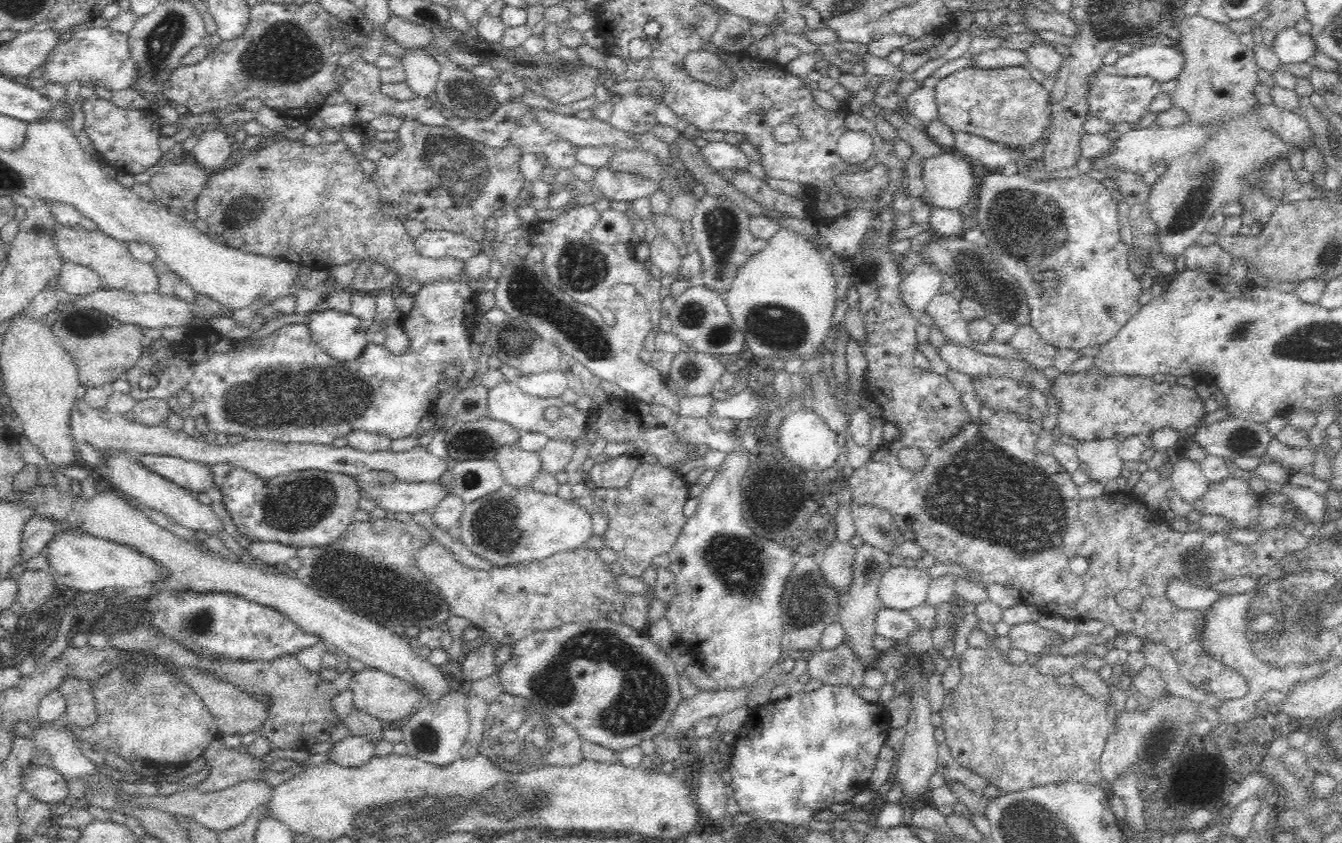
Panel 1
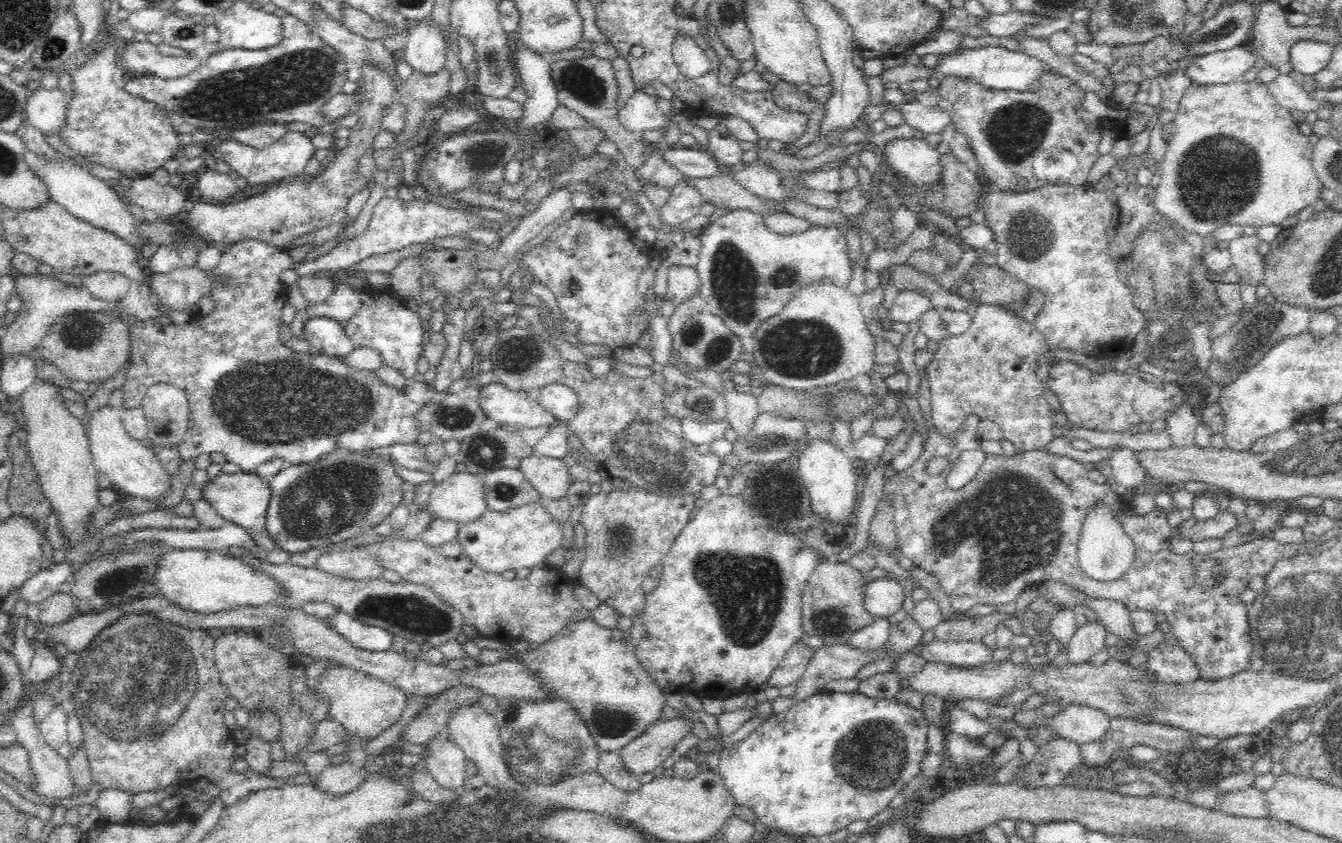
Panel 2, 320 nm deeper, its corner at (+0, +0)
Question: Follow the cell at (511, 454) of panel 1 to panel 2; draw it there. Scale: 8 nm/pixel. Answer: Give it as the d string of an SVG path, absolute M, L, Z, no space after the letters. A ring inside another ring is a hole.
M531 454L520 461L518 469L542 500L566 496L573 483L563 459Z

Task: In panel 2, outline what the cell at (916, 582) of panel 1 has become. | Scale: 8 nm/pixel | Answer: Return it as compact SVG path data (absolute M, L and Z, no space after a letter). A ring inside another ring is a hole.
M892 576L870 580L864 590L864 608L875 619L887 619L902 607L906 592Z

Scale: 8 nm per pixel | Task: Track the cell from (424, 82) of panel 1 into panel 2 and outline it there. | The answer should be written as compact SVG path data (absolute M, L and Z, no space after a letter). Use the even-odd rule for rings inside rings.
M428 20L418 22L408 34L402 48L404 62L413 70L430 76L445 69L447 46L435 23Z

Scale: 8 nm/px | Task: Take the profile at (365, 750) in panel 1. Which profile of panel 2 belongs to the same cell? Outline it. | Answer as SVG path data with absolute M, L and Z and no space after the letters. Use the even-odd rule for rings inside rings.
M346 760L342 764L329 765L320 777L316 780L324 791L328 793L345 793L351 791L364 782L369 773L365 768L359 768L357 762Z

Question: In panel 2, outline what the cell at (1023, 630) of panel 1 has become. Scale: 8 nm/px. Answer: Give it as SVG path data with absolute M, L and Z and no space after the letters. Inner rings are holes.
M1098 621L1089 622L1079 626L1069 640L1067 652L1067 664L1082 664L1088 662L1091 656L1100 652L1105 646L1107 634L1104 624Z

